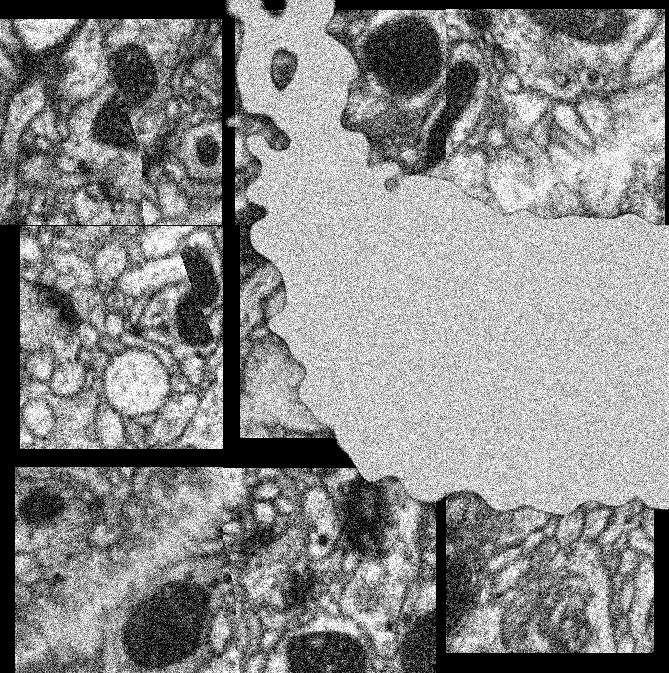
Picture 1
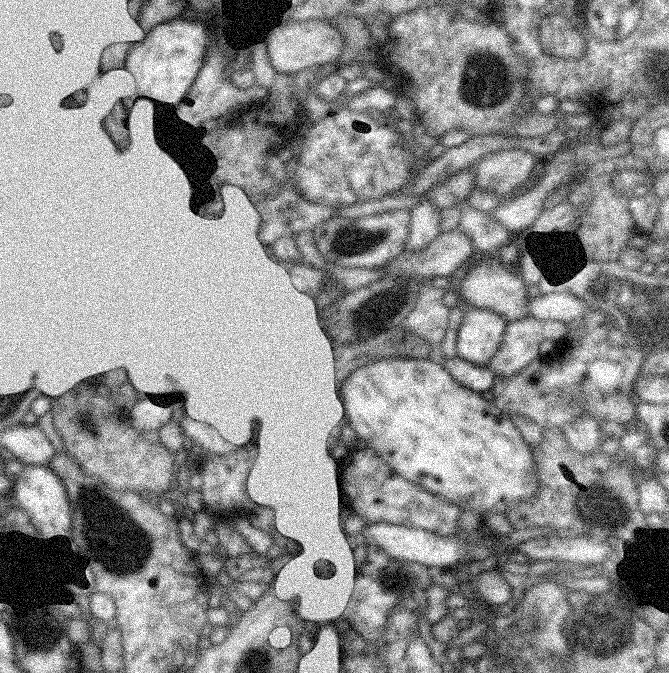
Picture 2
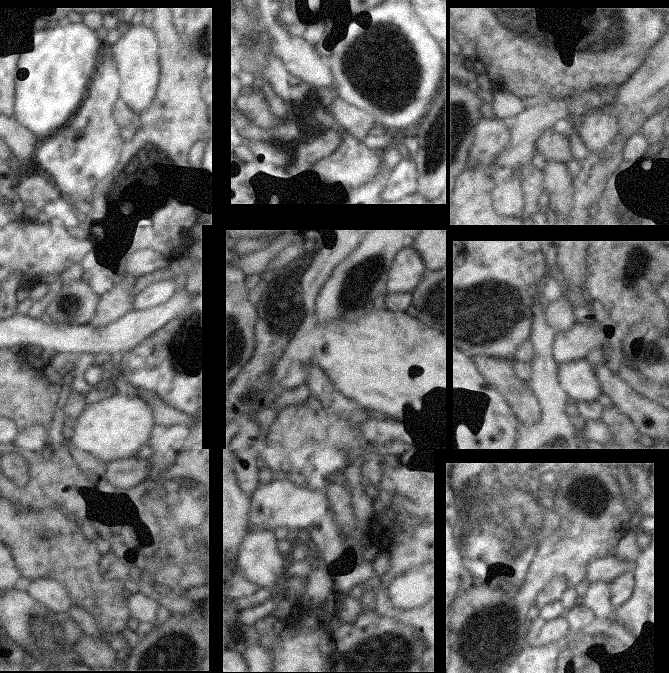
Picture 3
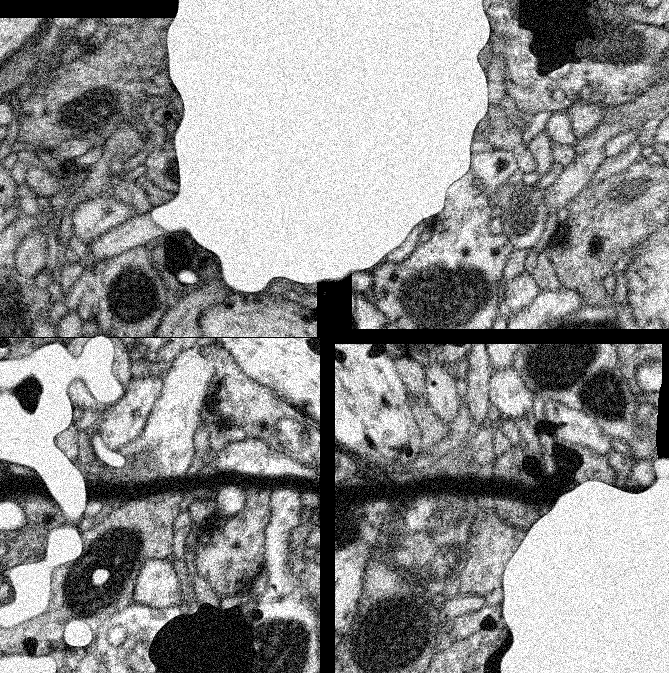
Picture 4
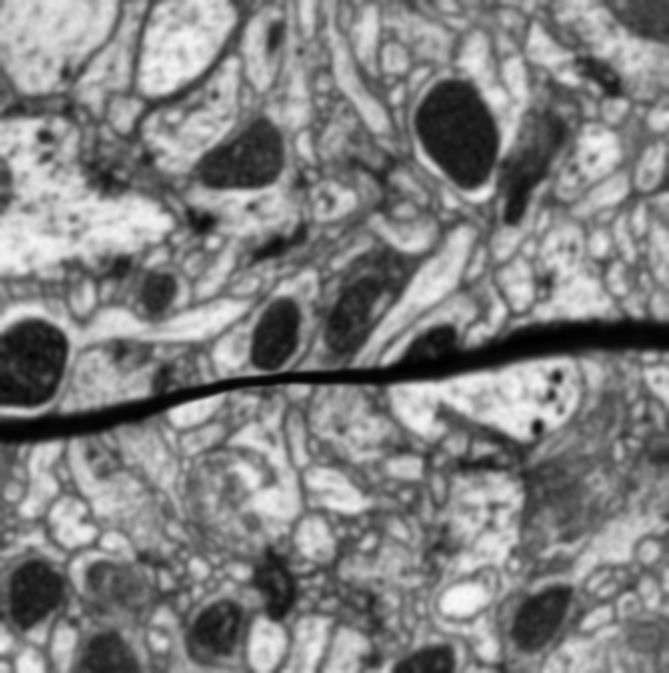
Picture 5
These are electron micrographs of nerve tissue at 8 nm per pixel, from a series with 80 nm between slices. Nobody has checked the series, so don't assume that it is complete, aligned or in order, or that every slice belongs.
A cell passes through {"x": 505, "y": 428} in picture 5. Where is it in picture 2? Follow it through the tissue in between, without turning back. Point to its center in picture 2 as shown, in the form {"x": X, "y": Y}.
{"x": 432, "y": 431}

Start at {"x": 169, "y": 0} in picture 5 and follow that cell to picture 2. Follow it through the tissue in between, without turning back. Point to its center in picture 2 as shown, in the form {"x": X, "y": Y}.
{"x": 161, "y": 69}

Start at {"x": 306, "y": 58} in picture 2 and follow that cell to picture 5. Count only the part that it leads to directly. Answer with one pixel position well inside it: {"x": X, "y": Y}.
{"x": 262, "y": 40}

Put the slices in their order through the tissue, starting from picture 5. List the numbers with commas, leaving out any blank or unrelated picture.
5, 3, 1, 4, 2

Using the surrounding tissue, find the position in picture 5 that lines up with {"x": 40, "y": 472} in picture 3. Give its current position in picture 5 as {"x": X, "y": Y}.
{"x": 128, "y": 432}

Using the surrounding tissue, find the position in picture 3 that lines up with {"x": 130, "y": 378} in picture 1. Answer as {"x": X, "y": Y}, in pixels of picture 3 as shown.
{"x": 106, "y": 422}

